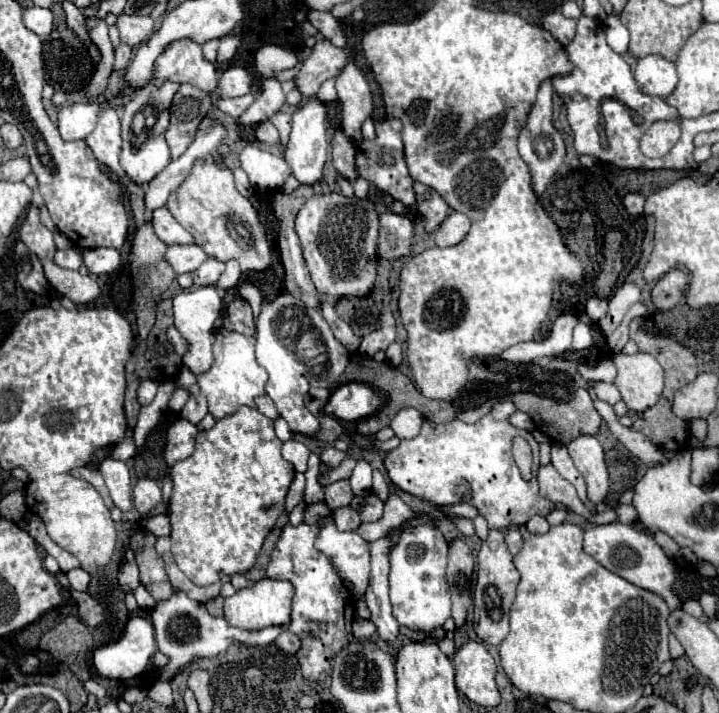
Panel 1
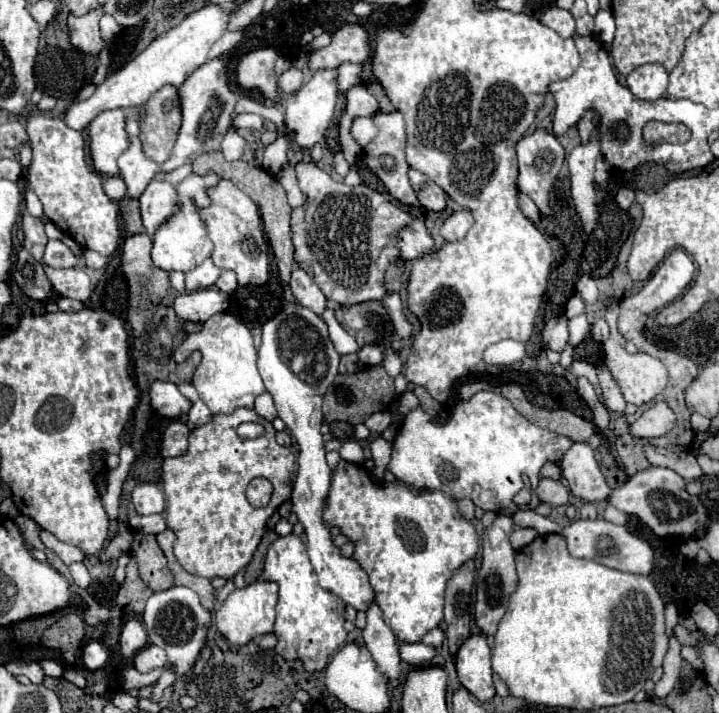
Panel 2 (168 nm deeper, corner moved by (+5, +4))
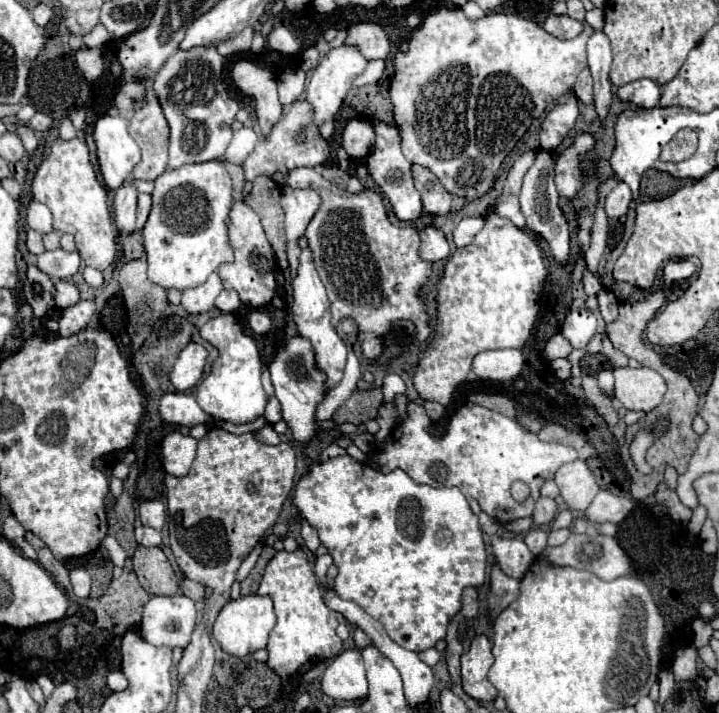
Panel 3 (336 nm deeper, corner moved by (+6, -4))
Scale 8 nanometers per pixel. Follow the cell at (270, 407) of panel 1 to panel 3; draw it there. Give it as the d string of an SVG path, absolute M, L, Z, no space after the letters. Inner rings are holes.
M271 397L271 399L269 399L267 409L265 409L265 419L267 419L269 423L281 421L281 403L277 401L277 397Z

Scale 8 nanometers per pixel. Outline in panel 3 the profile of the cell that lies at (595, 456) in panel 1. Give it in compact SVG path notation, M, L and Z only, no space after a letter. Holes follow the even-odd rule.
M573 461L561 465L555 473L555 483L571 511L587 509L587 505L599 491L599 485L595 483L595 477L587 469L585 461Z

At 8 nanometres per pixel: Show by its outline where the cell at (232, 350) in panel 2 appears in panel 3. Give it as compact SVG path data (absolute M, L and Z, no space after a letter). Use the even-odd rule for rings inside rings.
M219 315L207 321L201 327L201 337L219 349L219 357L215 359L207 379L203 379L201 385L197 385L195 389L195 399L199 401L199 405L215 419L229 421L235 425L251 423L263 417L267 395L261 385L263 363L255 339L241 331L241 327L235 321L235 315Z

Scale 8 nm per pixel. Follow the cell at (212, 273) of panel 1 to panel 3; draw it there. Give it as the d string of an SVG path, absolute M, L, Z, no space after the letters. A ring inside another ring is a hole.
M213 273L203 285L193 287L193 289L185 289L183 291L183 299L181 305L187 313L207 313L209 309L213 309L215 297L221 293L223 283L219 279L217 273Z

